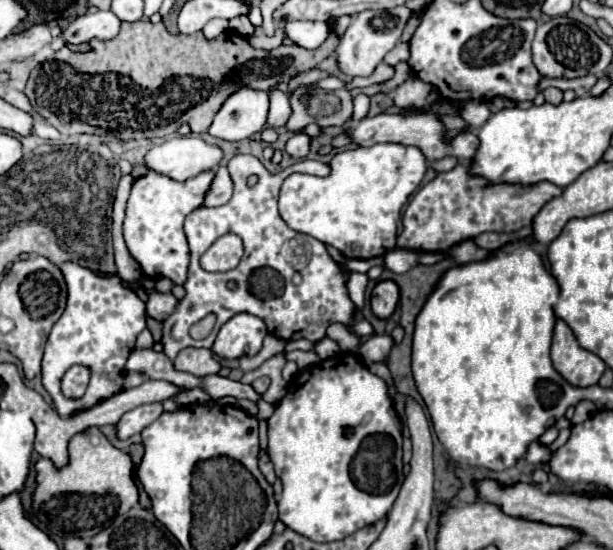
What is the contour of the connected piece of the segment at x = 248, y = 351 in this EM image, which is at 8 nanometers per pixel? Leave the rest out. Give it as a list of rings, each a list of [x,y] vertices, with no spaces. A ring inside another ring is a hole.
[[[237,313],[221,329],[213,345],[213,353],[227,359],[241,355],[255,355],[261,349],[263,337],[267,335],[265,323],[251,313]]]

